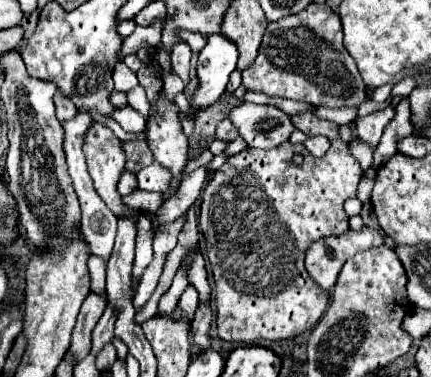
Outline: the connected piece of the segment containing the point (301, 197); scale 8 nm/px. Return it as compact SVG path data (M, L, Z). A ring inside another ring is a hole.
M305 112L305 114L295 114L293 116L293 122L297 122L295 128L299 128L307 138L311 136L327 136L331 140L331 148L329 152L323 156L323 158L315 158L303 144L291 144L291 142L283 142L281 146L273 148L273 150L257 150L257 148L247 148L235 156L231 156L217 172L213 172L207 188L203 190L203 202L201 202L201 212L199 212L199 228L205 236L205 242L207 242L207 258L211 262L211 272L213 272L213 280L215 280L215 304L217 304L217 332L219 332L219 338L223 340L229 340L229 342L241 342L241 344L255 344L257 340L265 338L265 340L285 340L285 338L293 338L305 330L311 330L319 320L321 316L325 314L327 310L327 304L329 304L329 292L321 290L307 274L305 270L305 252L309 250L309 246L313 242L317 242L319 238L323 236L331 236L331 234L343 234L349 230L349 216L345 214L343 210L343 204L347 198L355 198L357 196L357 184L363 176L363 170L361 170L361 164L357 162L357 158L351 156L349 148L345 142L339 140L339 126L335 122L327 122L327 120L321 120L317 118L315 114L311 112ZM295 152L301 152L305 156L305 162L301 166L295 166L291 162L291 156Z

